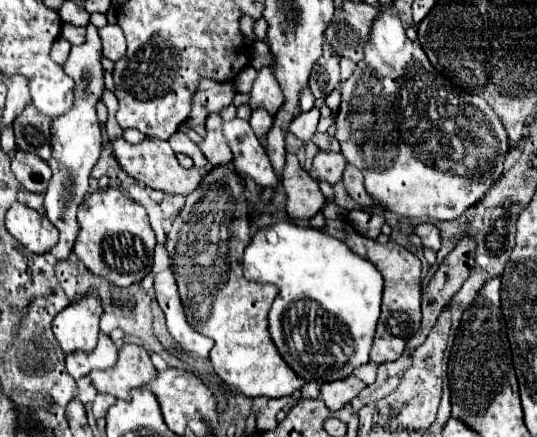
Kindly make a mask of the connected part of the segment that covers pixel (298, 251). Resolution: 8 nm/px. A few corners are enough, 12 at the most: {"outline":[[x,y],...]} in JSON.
{"outline":[[280,221],[244,251],[268,331],[304,381],[368,363],[382,275]]}

